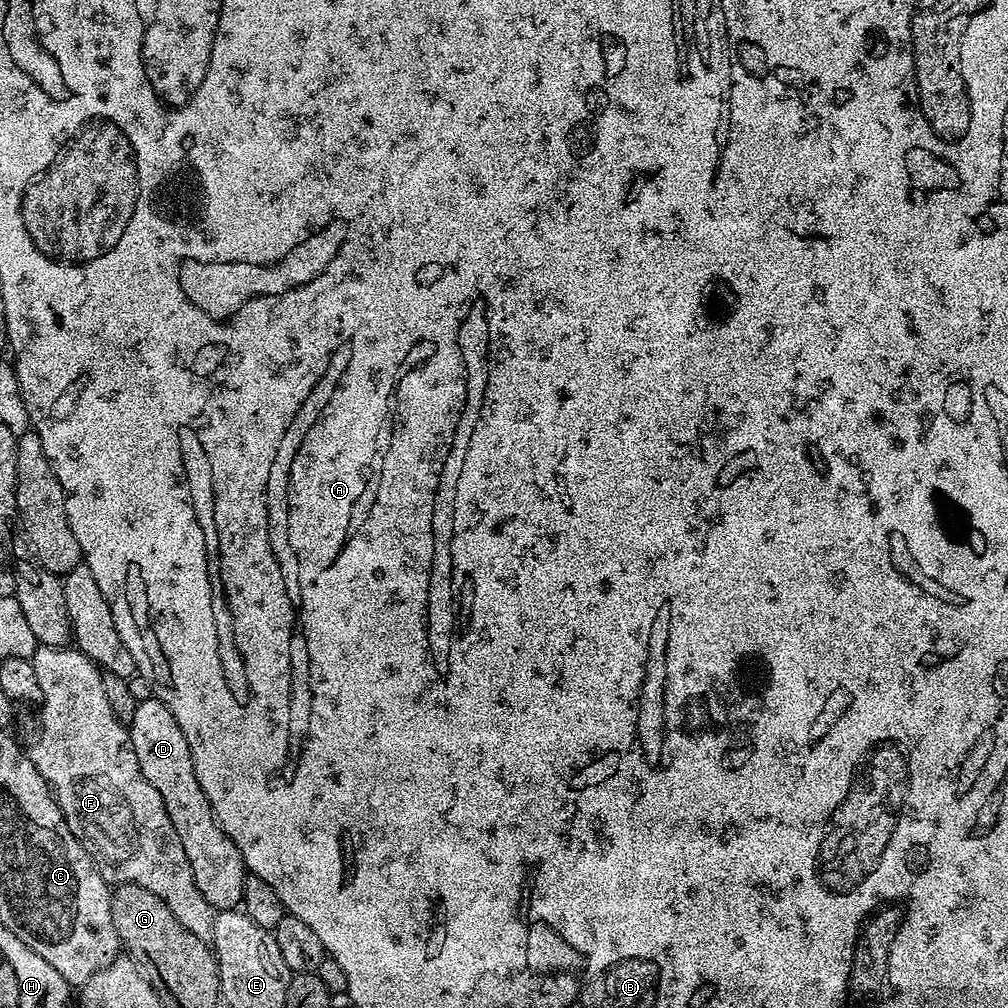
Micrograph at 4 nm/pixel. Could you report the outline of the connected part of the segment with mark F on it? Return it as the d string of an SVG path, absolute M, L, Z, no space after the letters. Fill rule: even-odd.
M41 644L31 662L38 686L42 686L42 703L38 708L40 737L30 748L30 755L38 773L51 788L52 799L62 810L74 838L78 838L110 886L137 884L150 890L150 894L158 894L158 898L170 906L170 914L174 914L190 934L211 941L214 909L202 898L198 886L194 886L194 870L190 870L190 858L186 858L186 850L182 850L182 838L178 838L178 830L174 830L170 814L166 814L166 806L162 806L162 794L146 782L146 774L142 774L142 766L138 766L127 727L118 722L114 710L110 710L106 690L102 690L100 669L75 646L55 648Z

